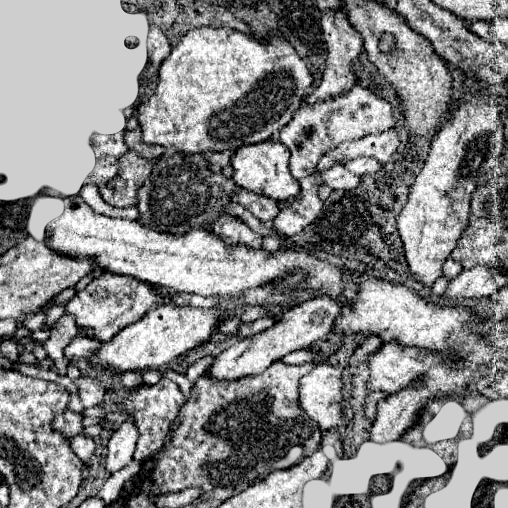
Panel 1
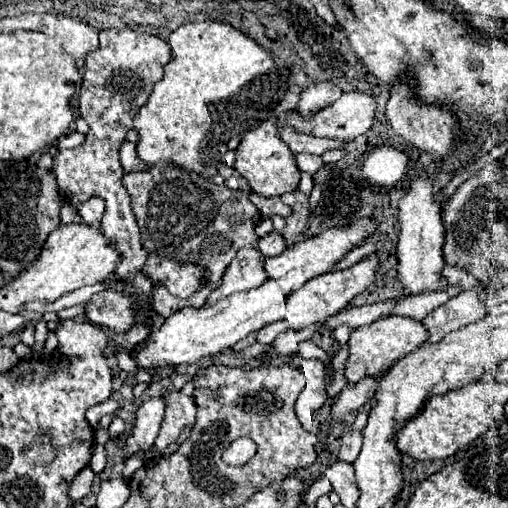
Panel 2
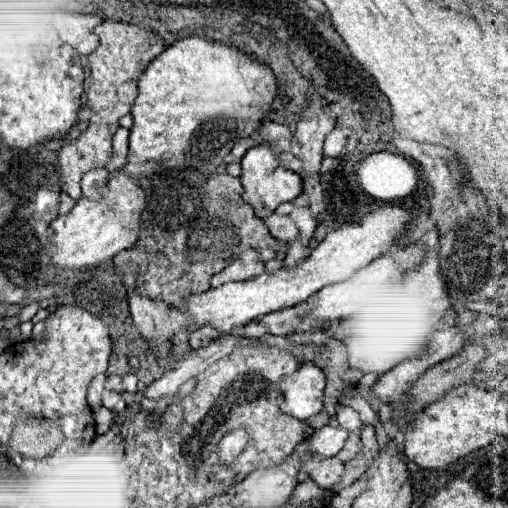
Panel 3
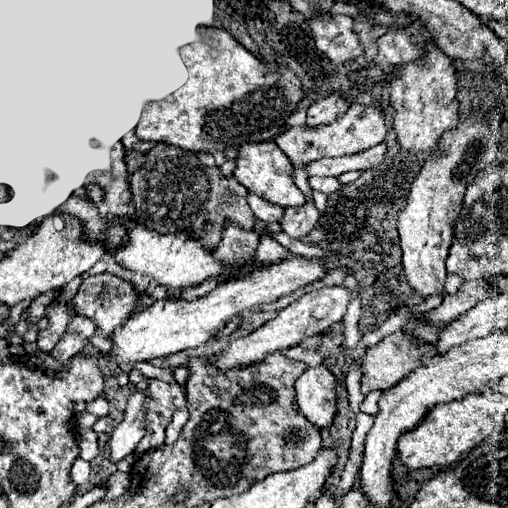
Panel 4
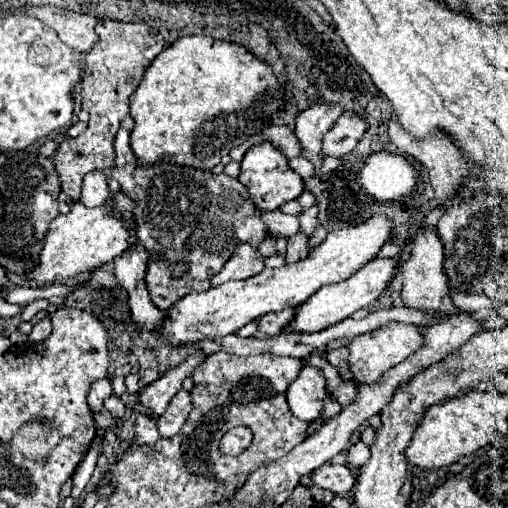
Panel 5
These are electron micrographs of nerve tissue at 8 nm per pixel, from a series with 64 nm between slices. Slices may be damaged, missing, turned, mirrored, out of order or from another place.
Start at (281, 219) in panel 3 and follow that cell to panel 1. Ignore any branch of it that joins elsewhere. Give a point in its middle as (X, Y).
(265, 209)

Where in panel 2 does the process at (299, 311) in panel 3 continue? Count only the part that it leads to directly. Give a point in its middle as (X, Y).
(268, 335)

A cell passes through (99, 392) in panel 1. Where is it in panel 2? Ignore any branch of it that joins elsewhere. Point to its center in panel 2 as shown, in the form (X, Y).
(37, 439)

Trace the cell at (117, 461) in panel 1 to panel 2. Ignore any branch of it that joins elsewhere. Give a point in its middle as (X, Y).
(151, 414)

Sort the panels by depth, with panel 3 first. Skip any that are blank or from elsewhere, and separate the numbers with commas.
3, 5, 2, 4, 1

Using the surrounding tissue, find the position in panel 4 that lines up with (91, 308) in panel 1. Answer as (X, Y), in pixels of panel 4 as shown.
(85, 305)

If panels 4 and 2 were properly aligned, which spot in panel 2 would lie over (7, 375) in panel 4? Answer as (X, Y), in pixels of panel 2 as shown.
(14, 388)

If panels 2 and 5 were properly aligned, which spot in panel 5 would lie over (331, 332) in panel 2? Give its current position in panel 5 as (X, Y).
(334, 343)

